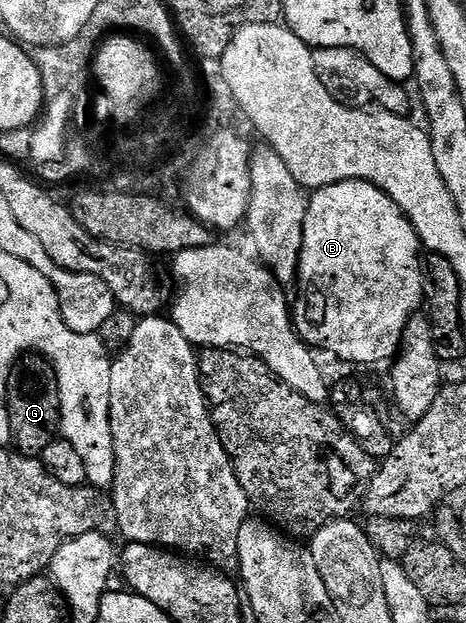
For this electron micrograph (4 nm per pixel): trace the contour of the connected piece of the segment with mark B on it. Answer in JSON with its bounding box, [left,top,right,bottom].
[293,181,424,365]

